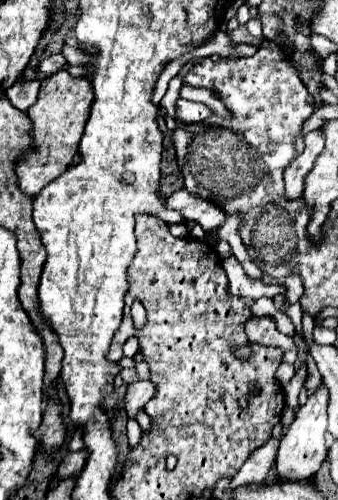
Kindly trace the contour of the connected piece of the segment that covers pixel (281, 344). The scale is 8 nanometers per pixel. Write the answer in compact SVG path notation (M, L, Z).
M253 315L245 325L245 333L247 333L251 343L259 343L259 345L265 345L265 347L279 347L283 351L285 363L295 363L298 359L295 341L291 337L279 333L277 325L271 317Z

